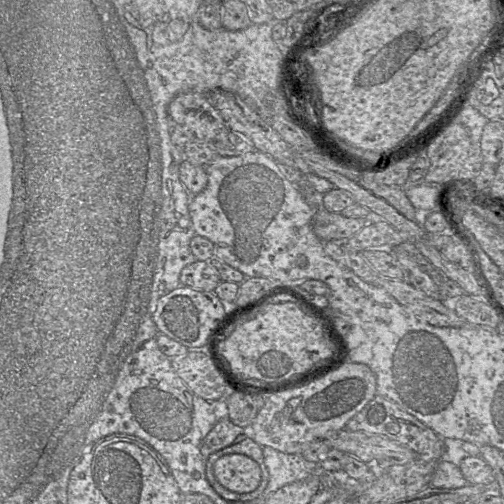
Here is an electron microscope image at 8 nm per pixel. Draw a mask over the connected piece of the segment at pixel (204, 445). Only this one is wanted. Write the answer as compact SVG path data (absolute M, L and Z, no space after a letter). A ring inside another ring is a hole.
M228 418L219 419L201 443L200 449L206 461L206 466L210 455L246 438L245 427L233 424Z

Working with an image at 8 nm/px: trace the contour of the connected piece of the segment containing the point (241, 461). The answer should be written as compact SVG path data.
M225 454L212 465L216 480L227 490L236 493L254 492L263 481L260 464L242 454Z

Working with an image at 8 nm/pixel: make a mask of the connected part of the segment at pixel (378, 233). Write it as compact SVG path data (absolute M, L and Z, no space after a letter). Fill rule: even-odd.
M380 221L365 225L358 233L351 236L343 243L344 249L364 251L378 249L391 252L404 242L404 237L387 221Z

